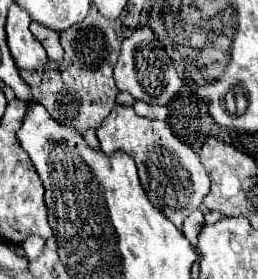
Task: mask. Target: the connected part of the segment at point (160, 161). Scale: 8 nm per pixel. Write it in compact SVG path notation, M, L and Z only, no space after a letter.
M117 105L97 129L97 137L103 153L113 155L115 151L123 151L135 159L139 179L149 201L177 227L181 227L183 219L191 211L203 205L203 199L209 193L209 177L199 161L199 155L189 145L179 141L165 121L139 117L131 107Z

